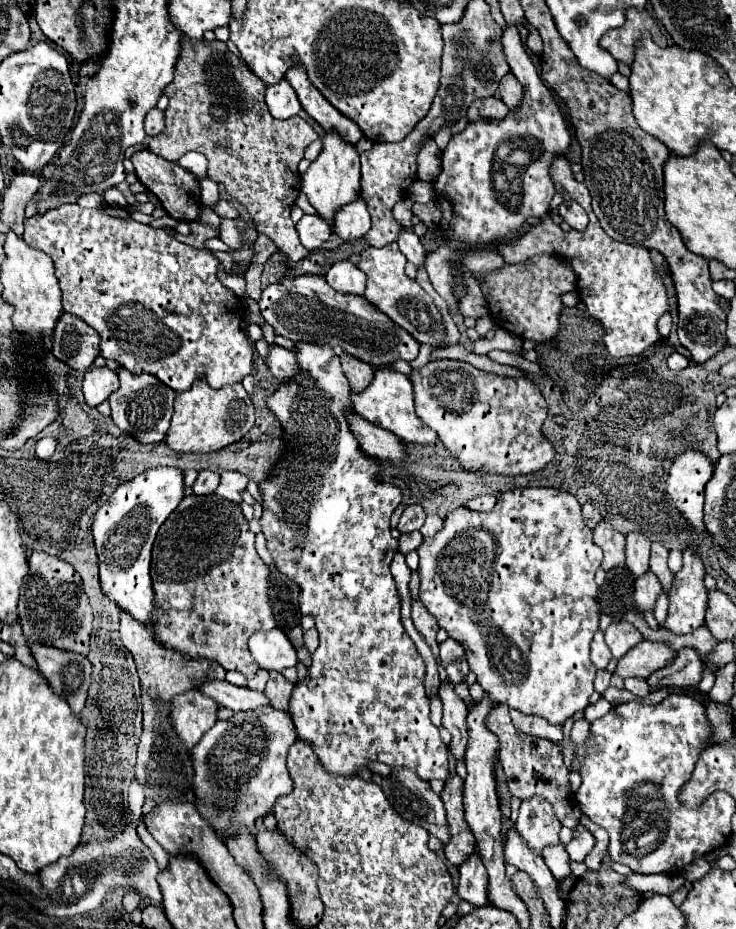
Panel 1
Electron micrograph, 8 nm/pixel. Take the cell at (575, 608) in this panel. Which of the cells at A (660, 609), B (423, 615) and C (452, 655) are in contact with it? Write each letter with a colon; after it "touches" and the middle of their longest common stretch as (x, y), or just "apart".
A: apart
B: touches (429, 612)
C: touches (464, 651)

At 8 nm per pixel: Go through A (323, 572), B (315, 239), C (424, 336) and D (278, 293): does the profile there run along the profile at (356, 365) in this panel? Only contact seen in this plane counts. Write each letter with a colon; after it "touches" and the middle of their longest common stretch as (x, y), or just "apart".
A: touches (345, 375)
B: apart
C: apart
D: touches (359, 359)

